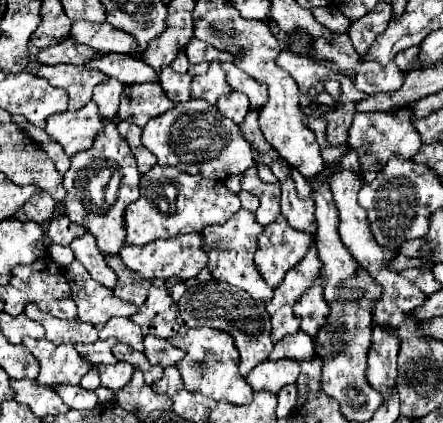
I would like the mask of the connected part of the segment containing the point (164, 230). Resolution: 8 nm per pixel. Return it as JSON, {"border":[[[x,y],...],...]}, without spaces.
{"border":[[[154,164],[150,172],[142,174],[142,196],[134,204],[130,204],[126,210],[126,244],[144,246],[158,238],[168,238],[168,236],[186,234],[186,232],[202,232],[210,224],[226,222],[238,210],[240,210],[240,198],[236,192],[226,188],[224,180],[182,174],[178,172],[178,168],[162,168],[162,164]]]}

